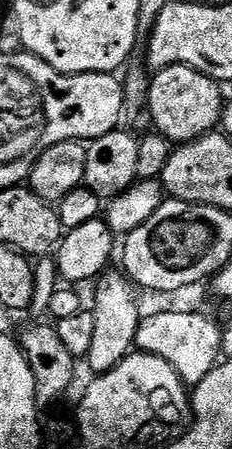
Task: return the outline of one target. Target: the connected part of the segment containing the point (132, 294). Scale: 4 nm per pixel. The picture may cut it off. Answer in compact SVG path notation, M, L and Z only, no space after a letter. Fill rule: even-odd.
M106 271L95 284L95 287L97 287L97 297L94 298L93 305L91 305L91 311L95 318L95 334L93 335L91 350L87 357L87 363L89 363L89 368L93 371L93 374L112 372L115 366L119 366L131 355L137 343L137 331L143 319L143 311L141 312L140 306L137 305L137 295L139 295L139 292L133 281L129 279L124 271L113 271Z

